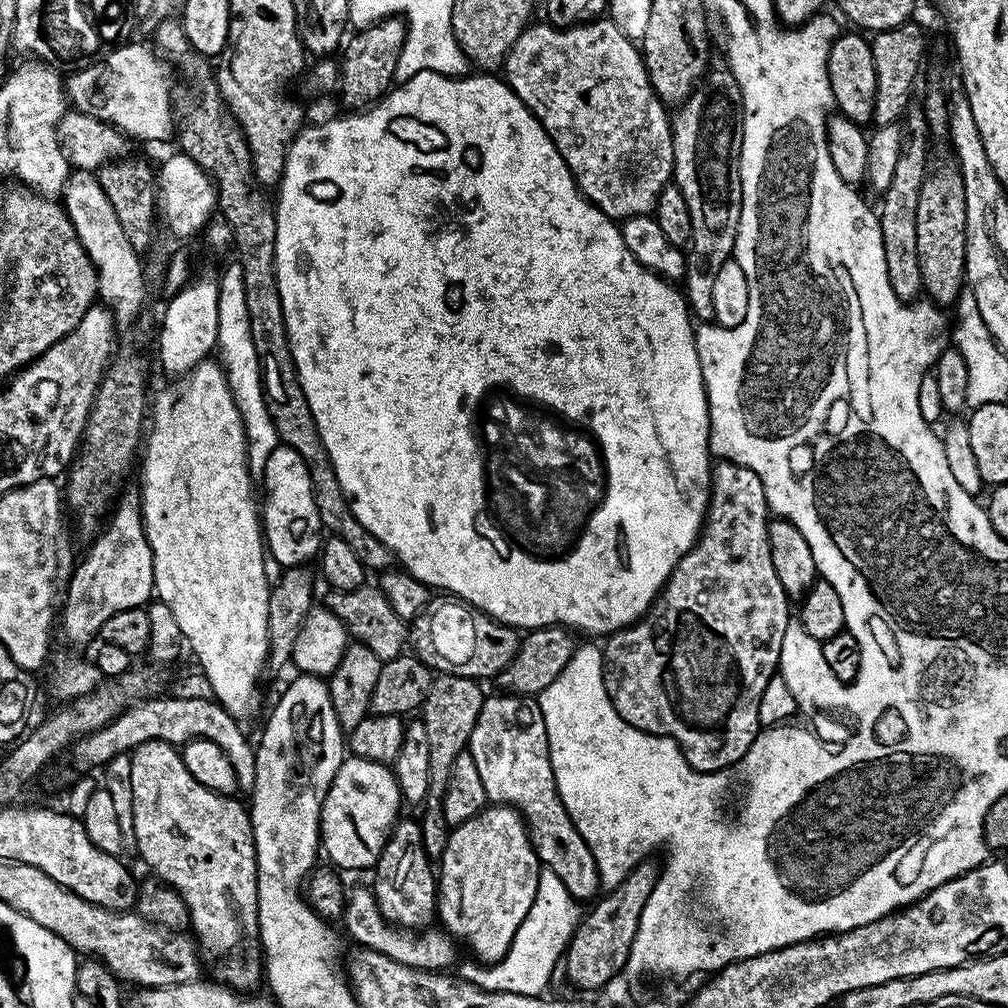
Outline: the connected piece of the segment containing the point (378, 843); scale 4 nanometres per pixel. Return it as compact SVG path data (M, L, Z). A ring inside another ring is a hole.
M349 755L342 762L321 808L320 843L333 860L331 863L340 870L371 869L382 854L393 824L401 815L400 808L400 787L391 767Z

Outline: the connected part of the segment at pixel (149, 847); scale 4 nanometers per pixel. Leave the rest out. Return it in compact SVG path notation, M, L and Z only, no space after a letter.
M151 740L132 749L130 755L130 783L134 785L134 847L152 867L151 875L176 891L188 907L190 928L197 945L205 953L208 951L220 959L216 964L219 983L233 990L255 989L252 987L262 980L262 951L255 838L252 837L249 809L232 796L220 796L202 786L202 782L186 770L186 762L177 745Z

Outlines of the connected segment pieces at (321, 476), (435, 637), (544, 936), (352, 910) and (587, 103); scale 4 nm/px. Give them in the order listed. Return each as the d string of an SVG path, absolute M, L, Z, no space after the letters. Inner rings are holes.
M177 19L164 20L154 28L153 33L155 33L153 43L156 50L170 64L177 67L179 73L181 70L192 81L198 81L196 91L193 92L192 96L186 96L181 102L180 99L178 102L179 109L180 106L182 108L182 118L180 120L179 117L178 120L179 151L183 155L189 156L194 162L198 162L198 166L202 166L202 170L212 177L216 185L216 203L219 215L224 217L232 228L234 251L236 250L237 254L240 255L238 263L242 270L242 282L246 290L246 314L250 318L250 338L254 338L254 350L258 354L258 362L260 363L260 378L264 381L264 400L268 404L268 413L274 422L274 430L280 435L280 444L298 450L298 454L302 454L302 462L306 462L306 470L310 474L310 482L312 483L314 506L318 510L321 525L331 535L342 538L342 542L346 542L351 547L352 553L358 557L358 562L362 562L365 570L369 573L380 574L393 567L394 554L378 538L374 538L374 534L370 534L370 530L366 530L366 526L362 526L362 522L358 522L358 518L354 518L346 494L338 482L338 474L334 474L330 454L326 454L326 446L318 434L314 414L310 414L306 394L302 394L300 379L292 361L292 351L286 330L286 318L282 310L282 298L278 294L278 282L276 281L276 214L273 201L270 196L268 200L267 194L264 193L267 191L254 182L252 155L248 149L248 143L244 137L244 132L238 126L236 119L232 117L228 105L221 97L211 61L193 49L181 21Z
M444 598L448 600L429 599L429 602L410 624L410 648L416 657L433 673L445 676L468 676L471 680L484 682L487 676L499 677L506 665L514 658L514 654L520 649L521 637L517 629L510 628L499 620L493 620L485 612L474 607L468 607L459 598Z
M541 871L532 909L522 926L518 926L518 934L514 934L514 942L507 954L487 966L480 962L464 964L460 968L461 974L464 975L461 977L482 991L540 996L552 976L552 971L558 968L564 953L567 952L572 935L576 933L576 925L582 919L580 908L581 905L566 890L566 886L562 886L558 874Z
M369 887L351 889L350 899L344 905L342 925L363 948L375 950L381 956L389 957L392 961L417 971L445 971L446 967L453 964L456 958L457 945L441 929L423 929L416 933L411 929L398 928L389 923L378 910L376 896Z
M597 18L589 20L586 24L576 24L572 28L558 28L555 24L541 22L533 23L525 28L524 33L514 42L514 46L509 50L508 56L504 59L502 69L503 79L514 94L518 94L520 101L532 111L534 118L546 130L548 137L554 142L558 154L566 162L570 174L576 179L576 186L581 194L596 208L601 208L610 219L623 222L632 216L646 216L655 209L658 202L658 194L673 179L672 167L674 166L674 146L672 145L672 126L670 123L670 112L664 101L656 96L656 91L652 89L652 83L648 77L648 71L644 65L644 57L641 49L628 37L618 30L618 26L611 18Z

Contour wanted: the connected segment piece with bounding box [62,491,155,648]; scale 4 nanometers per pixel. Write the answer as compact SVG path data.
M123 493L103 530L93 539L88 556L76 566L69 577L66 604L62 612L62 632L68 643L80 648L100 633L106 619L122 610L143 607L155 591L153 552L145 536L139 495Z

